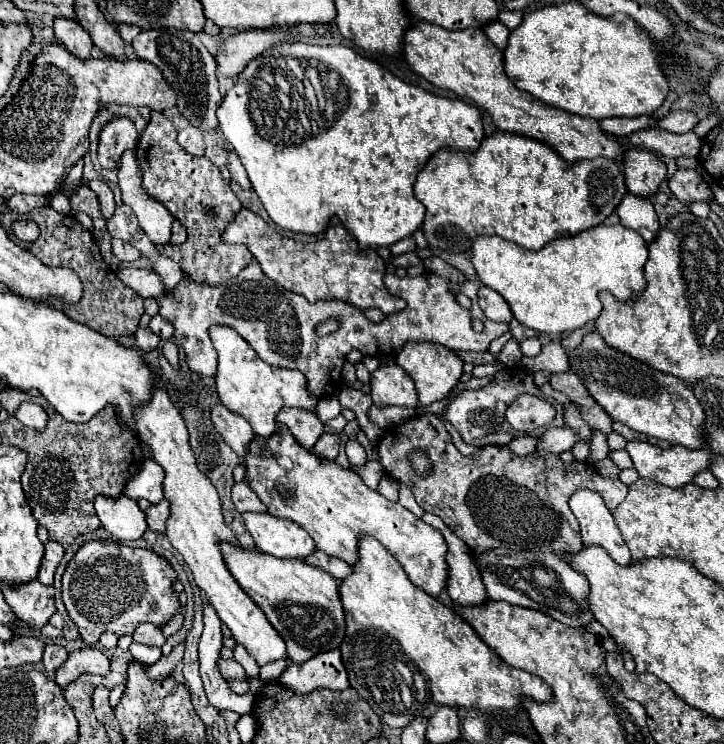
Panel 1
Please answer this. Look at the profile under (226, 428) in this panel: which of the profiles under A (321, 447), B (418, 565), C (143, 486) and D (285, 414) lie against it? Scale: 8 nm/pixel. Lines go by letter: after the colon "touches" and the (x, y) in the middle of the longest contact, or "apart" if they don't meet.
A: apart
B: touches (248, 449)
C: apart
D: apart

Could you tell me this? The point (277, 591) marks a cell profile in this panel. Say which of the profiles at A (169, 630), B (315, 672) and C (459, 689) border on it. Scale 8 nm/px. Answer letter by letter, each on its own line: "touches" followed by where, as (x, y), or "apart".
A: apart
B: touches (314, 655)
C: touches (343, 613)

